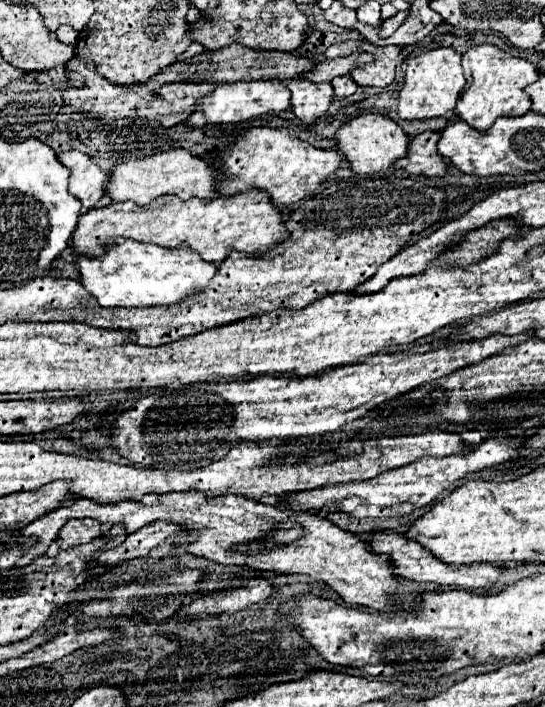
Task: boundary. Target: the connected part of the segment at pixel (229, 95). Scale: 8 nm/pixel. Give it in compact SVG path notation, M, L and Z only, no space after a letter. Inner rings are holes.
M258 80L258 82L236 82L236 84L222 84L210 96L206 96L196 110L202 110L210 124L238 124L268 112L282 112L290 108L290 90L286 82L272 82L272 80Z

